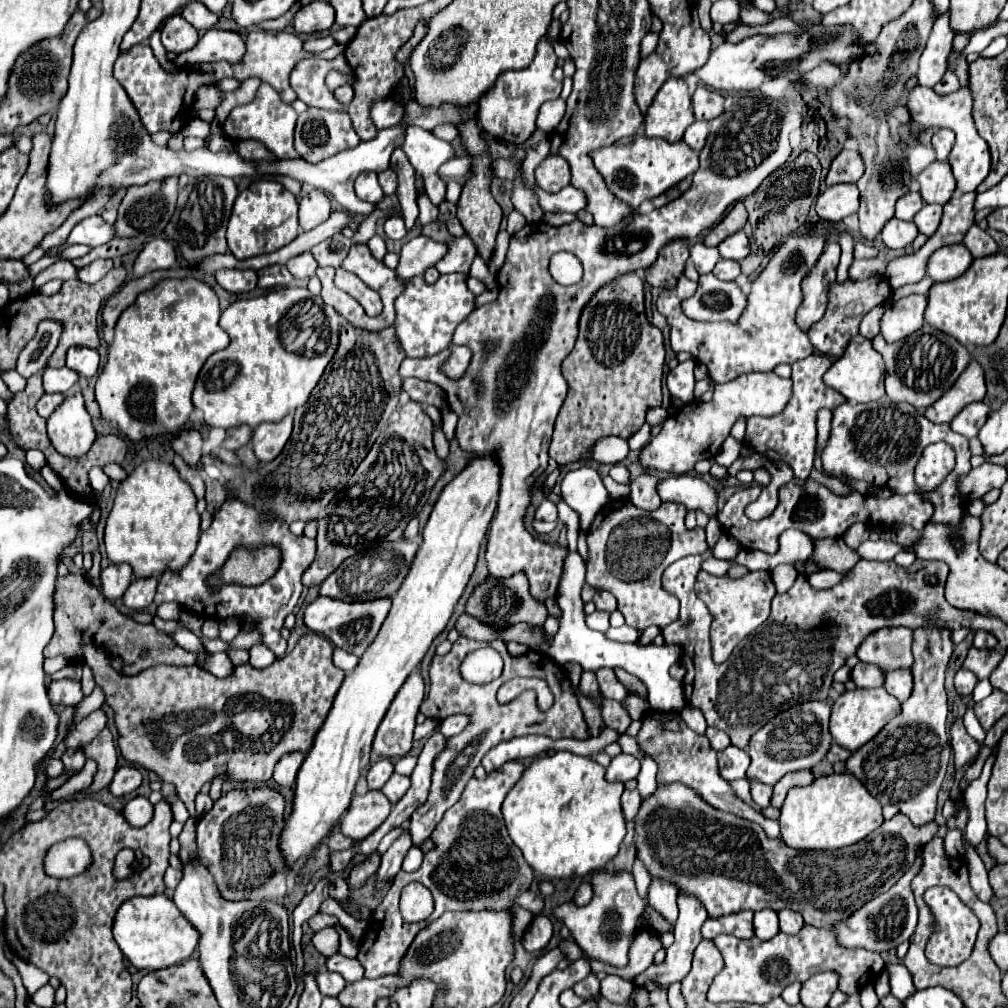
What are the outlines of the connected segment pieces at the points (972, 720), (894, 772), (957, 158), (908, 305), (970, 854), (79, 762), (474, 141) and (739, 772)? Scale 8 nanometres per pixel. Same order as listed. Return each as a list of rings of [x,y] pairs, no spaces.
[[[970,700],[967,703],[966,712],[963,717],[963,723],[968,734],[977,740],[981,750],[984,745],[984,739],[986,737],[986,733],[975,716],[973,709],[974,704],[975,702],[973,700]]]
[[[916,628],[914,630],[914,688],[912,696],[902,704],[902,712],[870,740],[858,752],[850,754],[846,760],[846,768],[854,774],[868,792],[880,800],[882,806],[894,804],[906,814],[912,826],[920,828],[934,820],[936,816],[936,800],[938,790],[944,782],[946,768],[952,756],[946,718],[946,690],[944,690],[944,672],[954,650],[950,642],[950,630],[940,628]]]
[[[916,86],[908,94],[906,102],[910,116],[914,122],[922,126],[934,126],[934,128],[950,128],[956,134],[956,144],[950,154],[950,166],[954,170],[954,178],[958,182],[960,192],[974,192],[988,176],[990,172],[990,148],[984,138],[974,128],[974,120],[970,116],[972,112],[972,96],[968,88],[960,88],[958,92],[950,96],[938,96],[932,88],[926,86]]]
[[[908,296],[894,302],[880,320],[880,334],[888,344],[904,340],[924,324],[926,296]]]
[[[966,848],[964,858],[966,858],[966,862],[968,862],[970,884],[972,884],[974,892],[978,892],[978,898],[980,898],[980,900],[990,902],[992,890],[990,890],[990,884],[988,884],[988,880],[986,880],[986,868],[984,868],[984,862],[980,860],[976,848]]]
[[[66,750],[64,756],[62,756],[62,762],[64,762],[64,768],[70,770],[70,772],[80,772],[86,758],[82,754],[82,750]]]
[[[468,120],[466,124],[458,126],[458,130],[460,130],[460,138],[462,138],[466,150],[468,150],[470,156],[474,158],[474,168],[472,168],[470,180],[464,184],[464,190],[462,190],[462,196],[460,196],[460,202],[458,202],[456,218],[458,218],[460,224],[464,226],[466,234],[470,236],[470,240],[474,242],[478,256],[482,256],[484,262],[488,262],[488,260],[492,258],[492,254],[494,254],[494,248],[496,248],[496,234],[498,234],[500,220],[502,220],[502,210],[500,210],[500,206],[496,204],[496,200],[492,198],[492,194],[490,194],[490,180],[492,180],[490,164],[492,164],[492,158],[490,158],[488,146],[482,142],[482,136],[480,136],[480,130],[482,130],[482,128],[478,128],[478,122]]]
[[[728,746],[726,750],[722,750],[718,754],[718,772],[728,782],[744,778],[748,766],[750,766],[748,752],[744,752],[744,750],[736,748],[736,746]]]

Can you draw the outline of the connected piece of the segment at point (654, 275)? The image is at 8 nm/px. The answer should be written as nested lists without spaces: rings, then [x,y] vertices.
[[[672,240],[658,252],[656,262],[644,272],[644,278],[650,286],[656,288],[674,288],[678,276],[684,272],[684,264],[688,260],[688,242]]]

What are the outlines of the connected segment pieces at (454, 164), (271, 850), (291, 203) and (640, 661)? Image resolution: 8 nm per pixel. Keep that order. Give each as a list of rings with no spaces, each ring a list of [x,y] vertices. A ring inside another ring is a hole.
[[[460,154],[456,156],[456,160],[450,160],[446,164],[442,164],[438,168],[438,176],[442,178],[464,178],[470,174],[470,168],[472,168],[472,160],[468,154]]]
[[[266,786],[232,790],[198,820],[200,858],[212,872],[218,890],[226,900],[264,900],[286,896],[288,870],[278,848],[282,824],[284,796]]]
[[[256,180],[256,184],[252,182],[238,194],[226,230],[228,250],[238,260],[274,252],[290,244],[296,236],[298,236],[298,200],[280,182]]]
[[[568,552],[566,560],[564,560],[564,574],[560,580],[560,588],[558,588],[558,606],[562,610],[562,618],[560,618],[560,630],[556,632],[550,648],[548,648],[548,656],[556,662],[556,664],[566,664],[566,662],[578,662],[584,670],[598,670],[598,668],[624,668],[626,672],[638,676],[646,688],[648,688],[648,702],[652,710],[658,712],[678,712],[686,706],[686,698],[682,696],[682,682],[674,680],[668,670],[674,662],[680,660],[682,656],[682,648],[678,648],[678,644],[664,644],[664,646],[638,646],[638,644],[620,644],[620,642],[612,642],[608,640],[602,632],[590,630],[584,624],[584,612],[582,612],[582,598],[580,598],[580,590],[584,586],[584,576],[586,576],[586,562],[578,552]]]

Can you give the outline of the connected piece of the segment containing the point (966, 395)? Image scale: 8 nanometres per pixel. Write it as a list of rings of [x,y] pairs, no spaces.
[[[972,360],[970,368],[962,372],[962,376],[954,382],[954,388],[950,388],[942,400],[934,402],[930,408],[926,408],[924,416],[930,422],[938,424],[950,424],[954,416],[968,404],[982,400],[986,394],[986,384],[984,384],[984,372],[978,366],[978,362]]]

